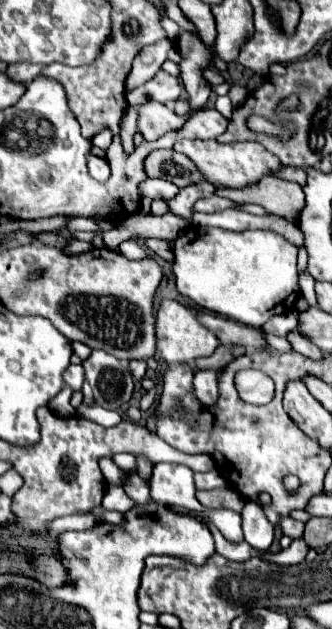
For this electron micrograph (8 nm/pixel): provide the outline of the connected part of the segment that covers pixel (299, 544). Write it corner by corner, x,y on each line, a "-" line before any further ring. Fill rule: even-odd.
299,538
299,540
293,540
293,544
287,550
283,550
283,554
259,554
259,558
267,560
271,564
279,564
279,566
295,566
301,560
305,560
307,550
309,548
307,548
305,540

